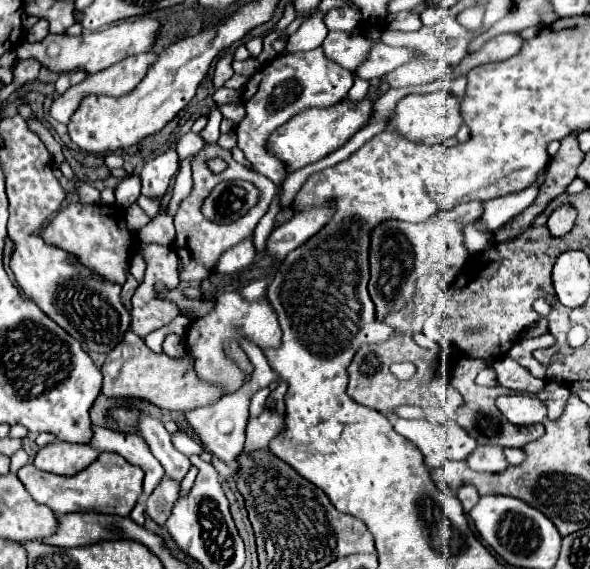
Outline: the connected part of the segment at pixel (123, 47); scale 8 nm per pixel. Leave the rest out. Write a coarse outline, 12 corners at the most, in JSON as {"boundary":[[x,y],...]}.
{"boundary":[[136,19],[78,37],[22,43],[52,71],[98,73],[154,47],[162,23]]}

